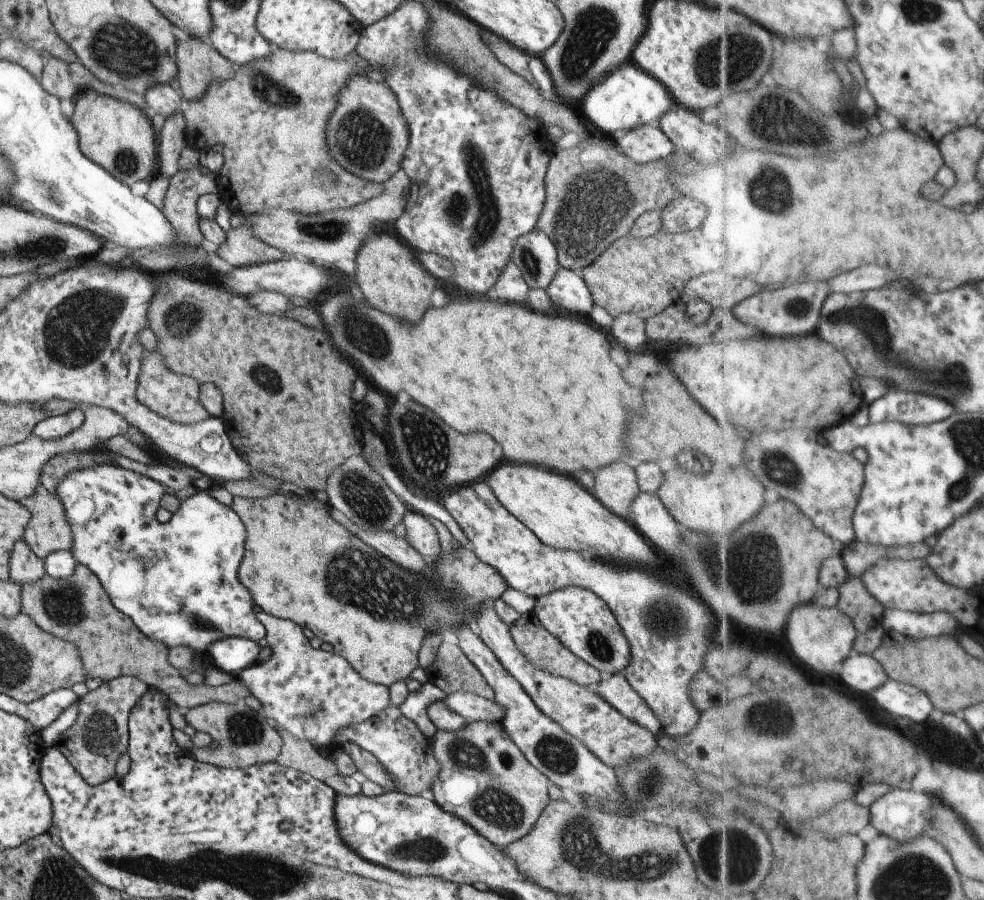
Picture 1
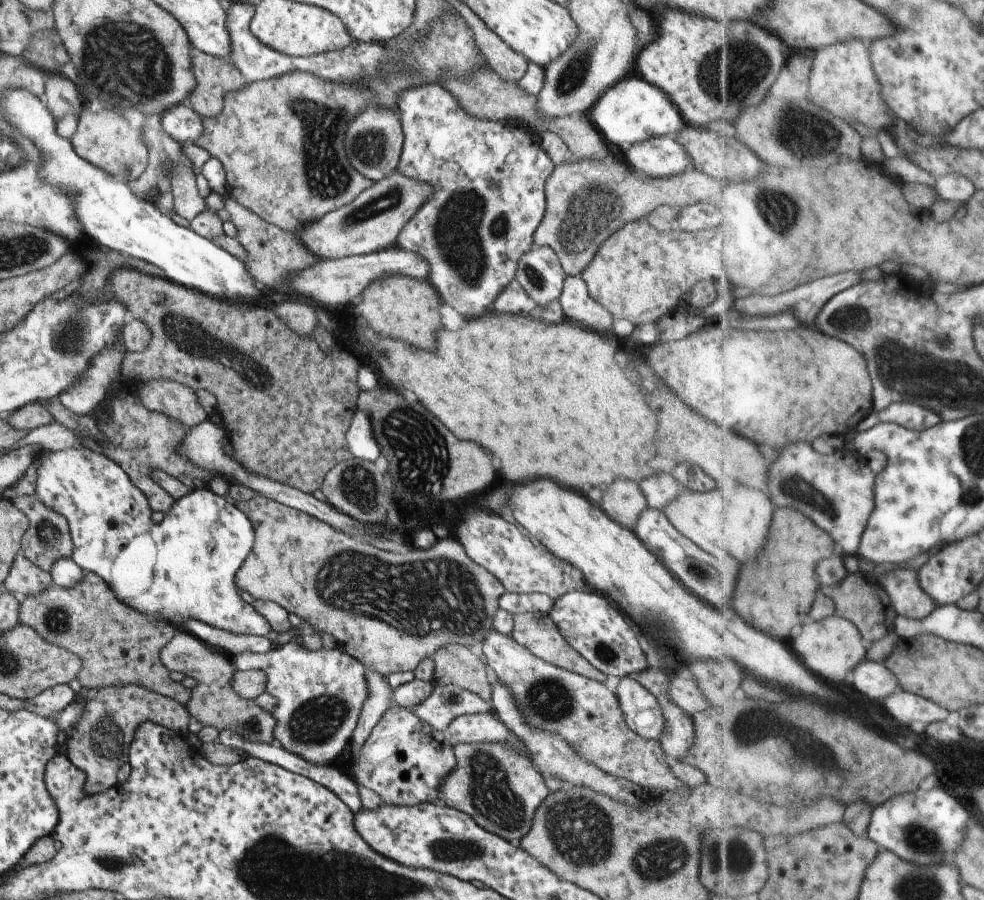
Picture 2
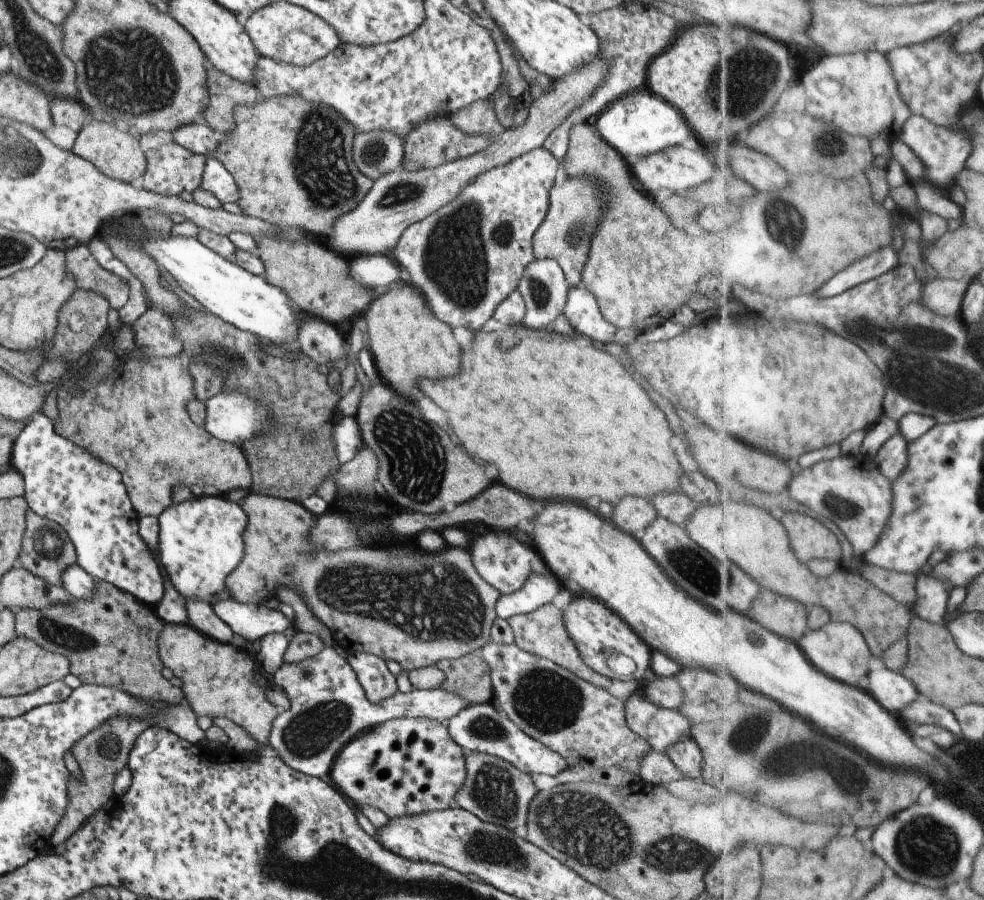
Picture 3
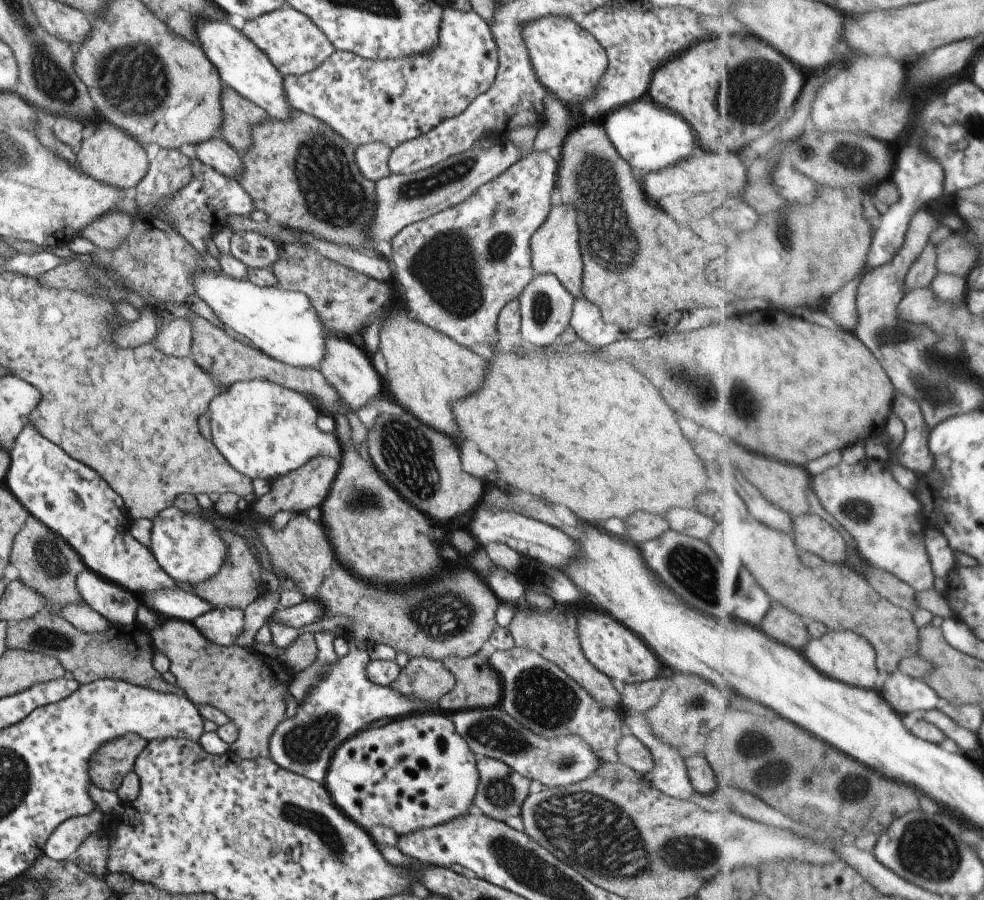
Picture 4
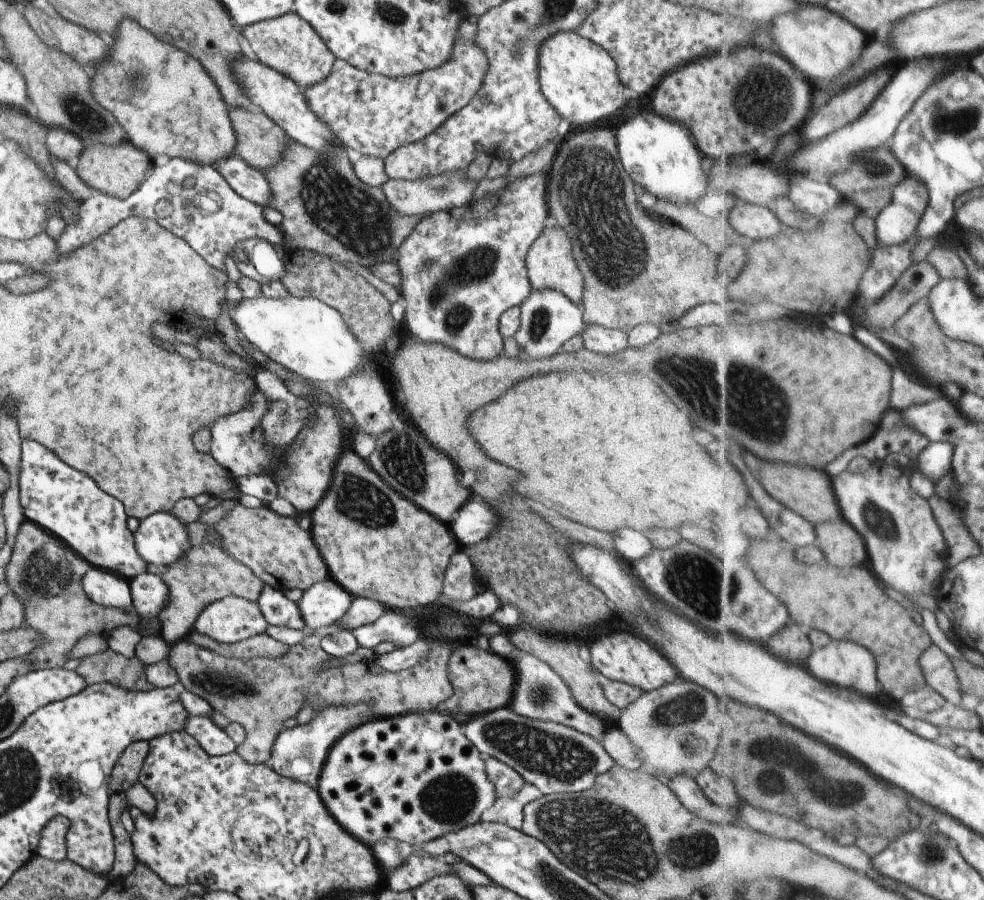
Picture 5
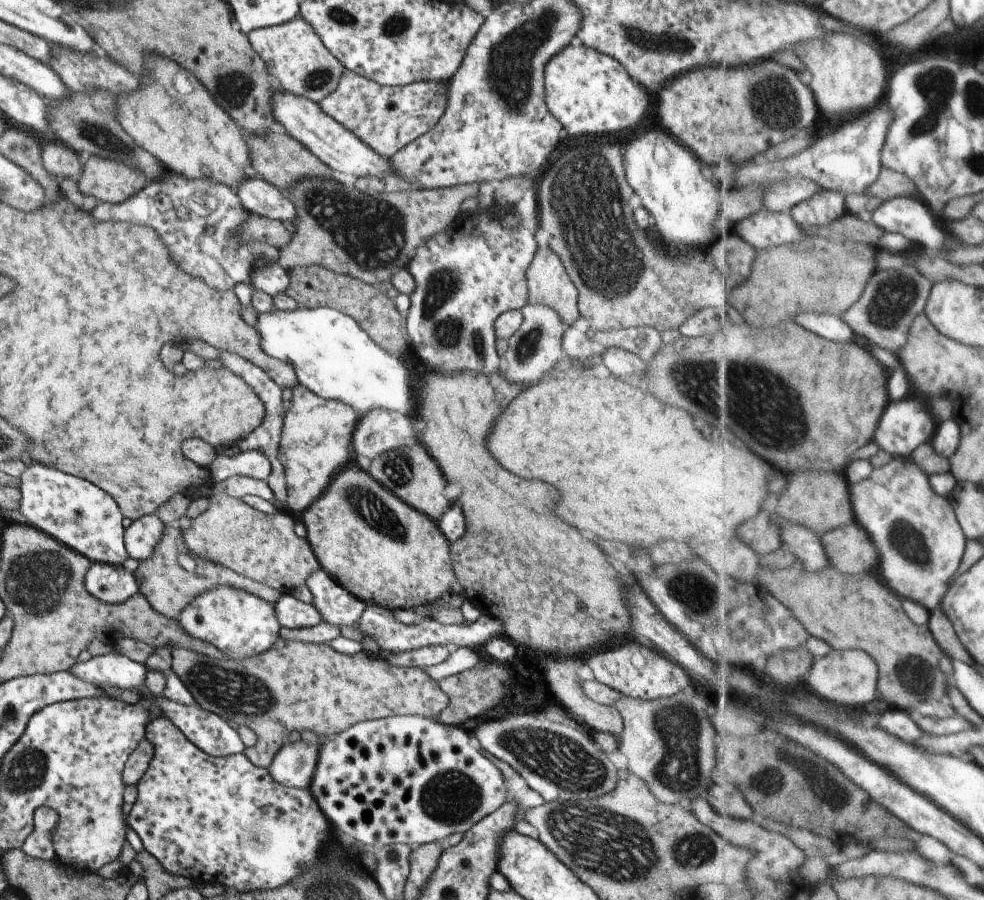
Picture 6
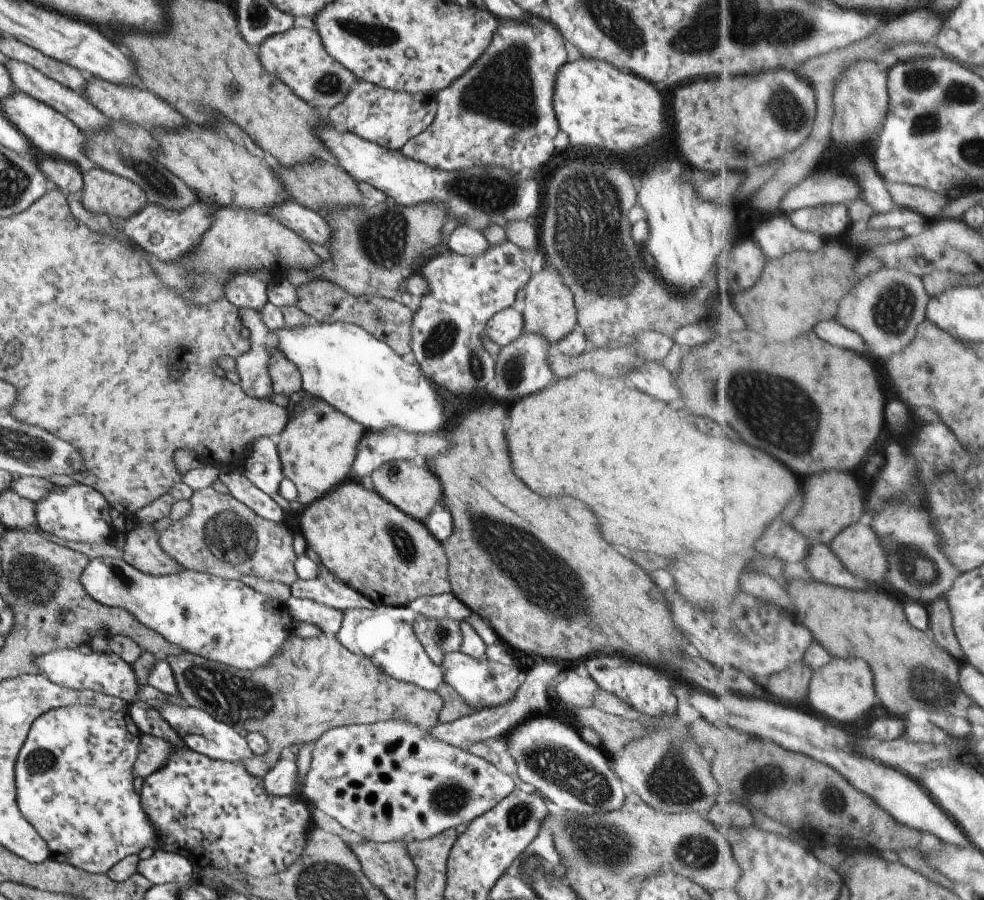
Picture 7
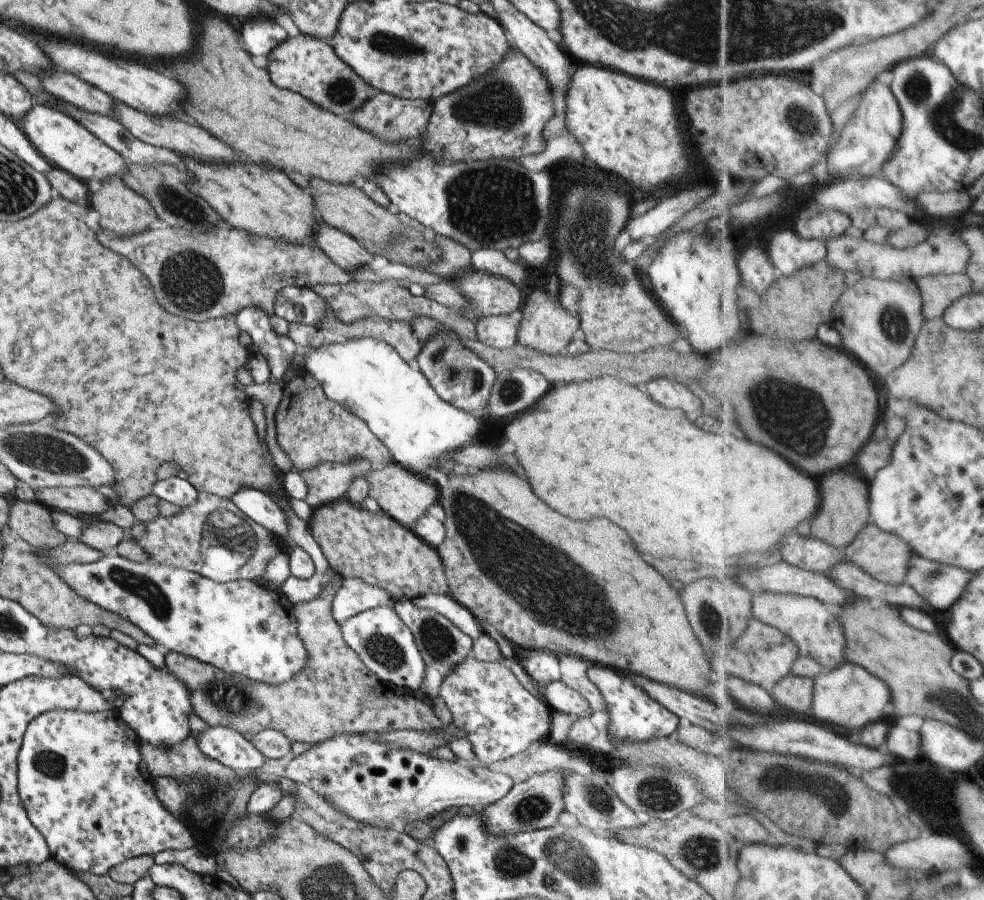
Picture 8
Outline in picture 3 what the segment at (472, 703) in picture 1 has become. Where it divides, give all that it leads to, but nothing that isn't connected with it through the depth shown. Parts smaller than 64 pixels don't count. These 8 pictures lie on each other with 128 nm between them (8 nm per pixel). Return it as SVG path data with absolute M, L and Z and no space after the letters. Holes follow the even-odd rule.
M324 646L315 656L301 660L301 662L293 662L293 664L282 662L281 666L271 674L271 684L285 692L290 707L288 710L278 713L271 721L268 747L274 753L274 756L279 757L285 765L289 766L290 770L296 770L296 772L321 779L321 776L328 774L330 771L333 759L343 748L343 745L370 727L401 717L423 717L445 725L451 716L455 716L460 710L471 706L467 700L459 698L453 692L441 690L440 686L435 689L413 689L407 694L401 694L397 691L387 700L371 704L365 698L363 689L355 676L354 670L349 666L349 662L333 649Z

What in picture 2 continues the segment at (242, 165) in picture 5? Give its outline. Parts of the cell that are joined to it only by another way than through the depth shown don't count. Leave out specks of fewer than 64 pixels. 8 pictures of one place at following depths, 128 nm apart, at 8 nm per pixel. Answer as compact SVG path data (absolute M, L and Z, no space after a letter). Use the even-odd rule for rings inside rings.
M187 103L171 106L159 118L162 130L179 145L194 143L201 132L200 116Z

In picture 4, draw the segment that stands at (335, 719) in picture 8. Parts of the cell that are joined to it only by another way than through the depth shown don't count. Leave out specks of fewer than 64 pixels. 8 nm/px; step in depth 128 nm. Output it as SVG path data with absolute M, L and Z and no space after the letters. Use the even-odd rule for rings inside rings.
M166 619L149 632L153 648L169 660L168 671L175 677L177 688L187 700L196 707L213 706L236 724L238 736L229 749L240 759L268 757L271 733L285 718L285 698L290 682L285 666L278 659L271 659L250 648L211 644L189 621ZM411 658L405 668L400 668L397 678L388 688L409 698L421 698L429 706L437 705L438 700L447 694L455 681L450 670L441 661L427 658Z

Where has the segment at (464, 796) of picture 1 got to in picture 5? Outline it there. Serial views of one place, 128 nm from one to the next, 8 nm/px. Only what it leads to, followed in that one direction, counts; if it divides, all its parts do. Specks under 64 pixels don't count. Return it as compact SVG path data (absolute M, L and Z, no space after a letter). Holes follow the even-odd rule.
M486 757L484 763L487 780L495 788L495 800L509 798L523 786L524 781L519 776L519 773L516 773L506 764L499 762L496 758Z

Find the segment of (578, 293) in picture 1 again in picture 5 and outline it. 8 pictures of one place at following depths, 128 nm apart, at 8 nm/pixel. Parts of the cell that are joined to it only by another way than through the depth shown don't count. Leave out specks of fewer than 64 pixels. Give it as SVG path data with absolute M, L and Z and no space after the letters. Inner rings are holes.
M585 325L580 337L584 348L603 352L605 356L623 352L628 346L627 335L623 331L613 328L603 328L596 325Z

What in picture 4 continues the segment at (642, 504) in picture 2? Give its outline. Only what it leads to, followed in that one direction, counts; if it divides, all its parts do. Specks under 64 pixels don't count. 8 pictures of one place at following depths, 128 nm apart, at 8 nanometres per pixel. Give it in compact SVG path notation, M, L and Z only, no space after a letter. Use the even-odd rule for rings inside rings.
M645 510L633 512L629 518L623 520L623 526L625 526L628 540L636 545L659 538L659 534L663 534L669 528L662 515L649 514Z

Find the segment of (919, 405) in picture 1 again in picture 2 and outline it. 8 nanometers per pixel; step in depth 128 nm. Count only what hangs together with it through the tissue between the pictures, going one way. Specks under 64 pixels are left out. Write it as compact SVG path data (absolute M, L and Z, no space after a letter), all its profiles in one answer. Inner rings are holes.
M893 402L889 408L881 412L872 411L867 420L863 420L858 426L858 430L871 430L879 423L897 423L901 426L913 430L925 430L943 421L941 414L919 406L915 402Z

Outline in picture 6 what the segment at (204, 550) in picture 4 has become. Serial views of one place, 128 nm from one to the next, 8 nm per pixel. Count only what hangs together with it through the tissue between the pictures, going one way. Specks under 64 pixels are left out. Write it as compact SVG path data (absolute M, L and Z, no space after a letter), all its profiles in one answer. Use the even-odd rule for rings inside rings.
M155 513L136 518L123 529L123 544L127 555L135 560L147 560L163 536L163 528L165 524L161 524Z

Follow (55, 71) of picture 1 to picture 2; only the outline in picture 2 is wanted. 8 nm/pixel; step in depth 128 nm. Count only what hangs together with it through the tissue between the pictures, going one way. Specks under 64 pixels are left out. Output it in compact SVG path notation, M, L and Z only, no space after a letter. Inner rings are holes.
M57 72L44 76L43 102L49 110L49 114L55 118L55 124L71 114L79 114L83 110L83 105L78 96L79 88Z

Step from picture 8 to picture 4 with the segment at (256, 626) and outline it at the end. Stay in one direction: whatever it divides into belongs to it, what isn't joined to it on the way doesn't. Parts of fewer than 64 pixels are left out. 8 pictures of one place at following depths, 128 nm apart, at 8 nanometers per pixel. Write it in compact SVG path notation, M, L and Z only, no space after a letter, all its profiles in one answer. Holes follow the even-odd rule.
M85 568L75 578L75 590L84 604L114 624L131 624L136 618L138 596L111 584ZM235 606L215 607L191 620L201 636L219 647L231 646L243 630L243 610Z

